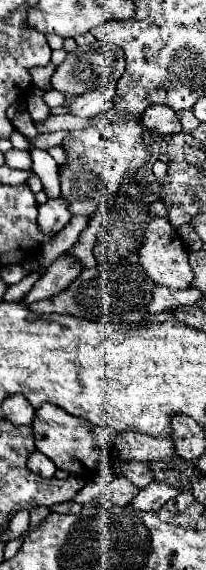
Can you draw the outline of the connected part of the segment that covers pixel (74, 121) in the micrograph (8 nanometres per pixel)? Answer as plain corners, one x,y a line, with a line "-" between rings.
71,114
51,115
43,122
34,121
34,124
39,133
53,133
60,130
81,130
88,124
94,124
97,119
98,116
90,119
72,116

